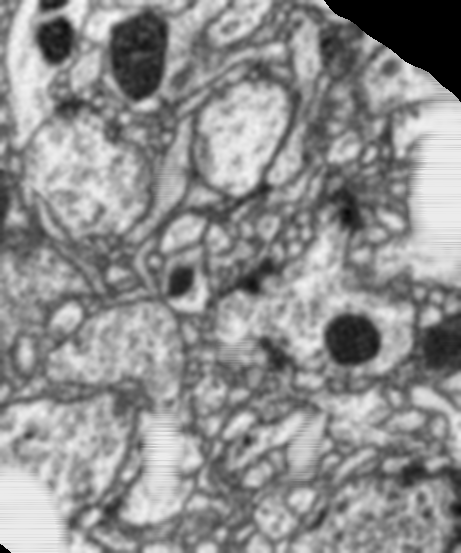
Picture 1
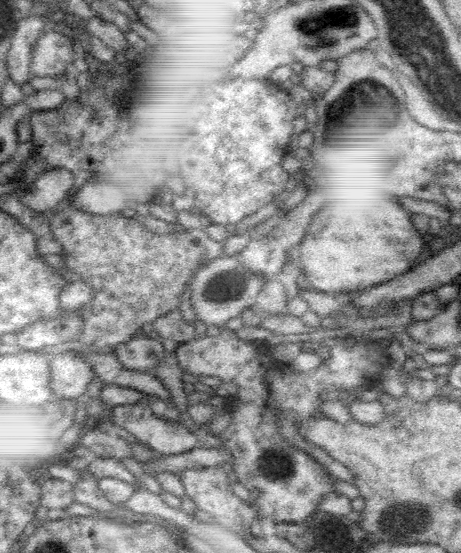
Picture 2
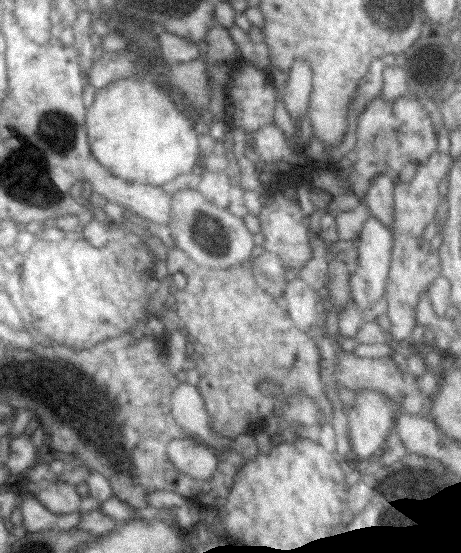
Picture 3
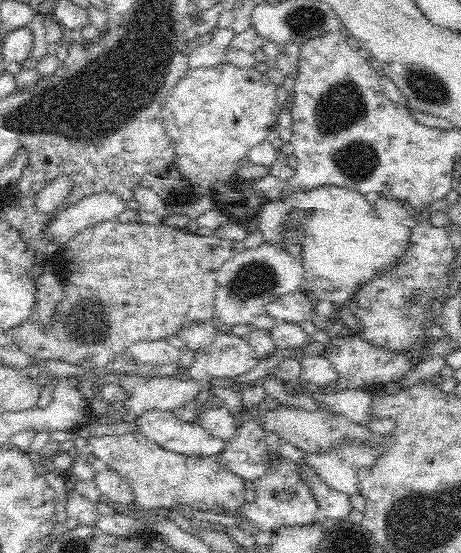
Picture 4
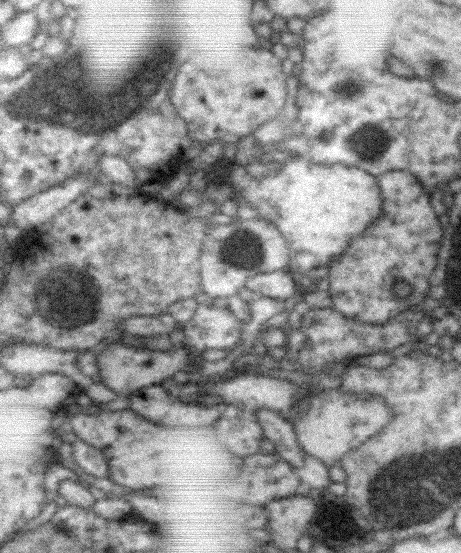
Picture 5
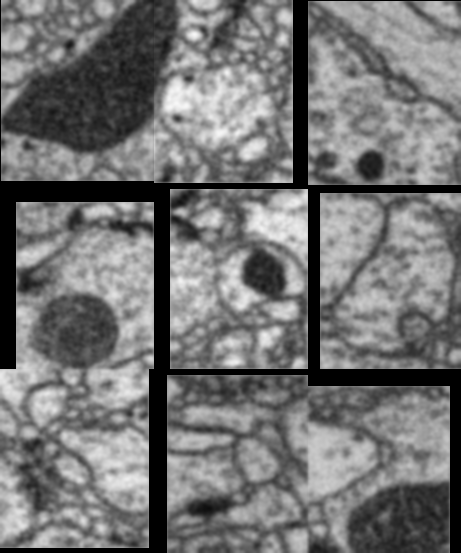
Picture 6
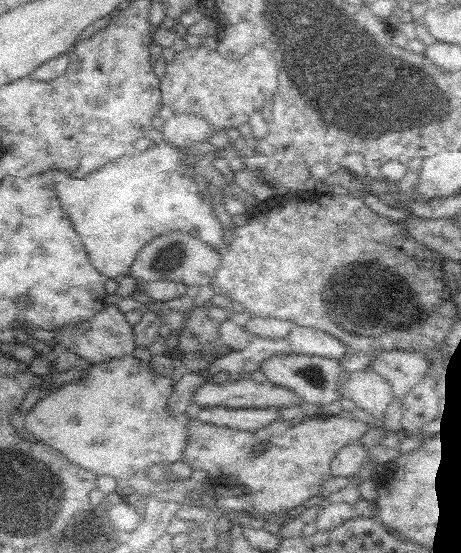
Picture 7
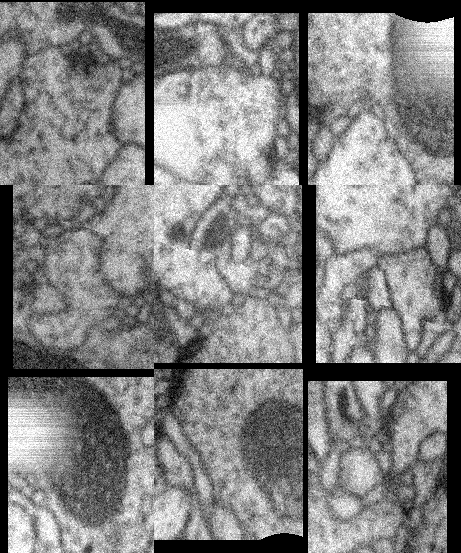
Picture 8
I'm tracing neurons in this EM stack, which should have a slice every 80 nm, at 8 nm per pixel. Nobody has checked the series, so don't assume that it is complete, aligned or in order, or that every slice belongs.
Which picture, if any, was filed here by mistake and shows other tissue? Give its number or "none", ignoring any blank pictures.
none

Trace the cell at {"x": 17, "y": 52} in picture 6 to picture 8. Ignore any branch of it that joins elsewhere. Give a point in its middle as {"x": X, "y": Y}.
{"x": 17, "y": 540}

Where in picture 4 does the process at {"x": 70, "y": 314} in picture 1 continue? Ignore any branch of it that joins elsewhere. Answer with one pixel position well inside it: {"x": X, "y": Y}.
{"x": 101, "y": 206}

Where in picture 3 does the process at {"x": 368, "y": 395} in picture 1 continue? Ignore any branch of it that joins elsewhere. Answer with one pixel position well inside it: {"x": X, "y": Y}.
{"x": 413, "y": 269}

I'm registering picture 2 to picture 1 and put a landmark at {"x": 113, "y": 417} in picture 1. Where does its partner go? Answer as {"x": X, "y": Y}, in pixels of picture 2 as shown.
{"x": 64, "y": 296}

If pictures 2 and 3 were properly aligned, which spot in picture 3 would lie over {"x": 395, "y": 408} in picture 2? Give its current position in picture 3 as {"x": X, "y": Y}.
{"x": 285, "y": 42}

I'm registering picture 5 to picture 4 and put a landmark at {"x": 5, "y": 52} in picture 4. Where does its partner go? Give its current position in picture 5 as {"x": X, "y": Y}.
{"x": 15, "y": 40}

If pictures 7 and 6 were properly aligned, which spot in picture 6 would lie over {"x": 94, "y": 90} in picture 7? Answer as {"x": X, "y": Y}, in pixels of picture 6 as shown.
{"x": 356, "y": 107}

